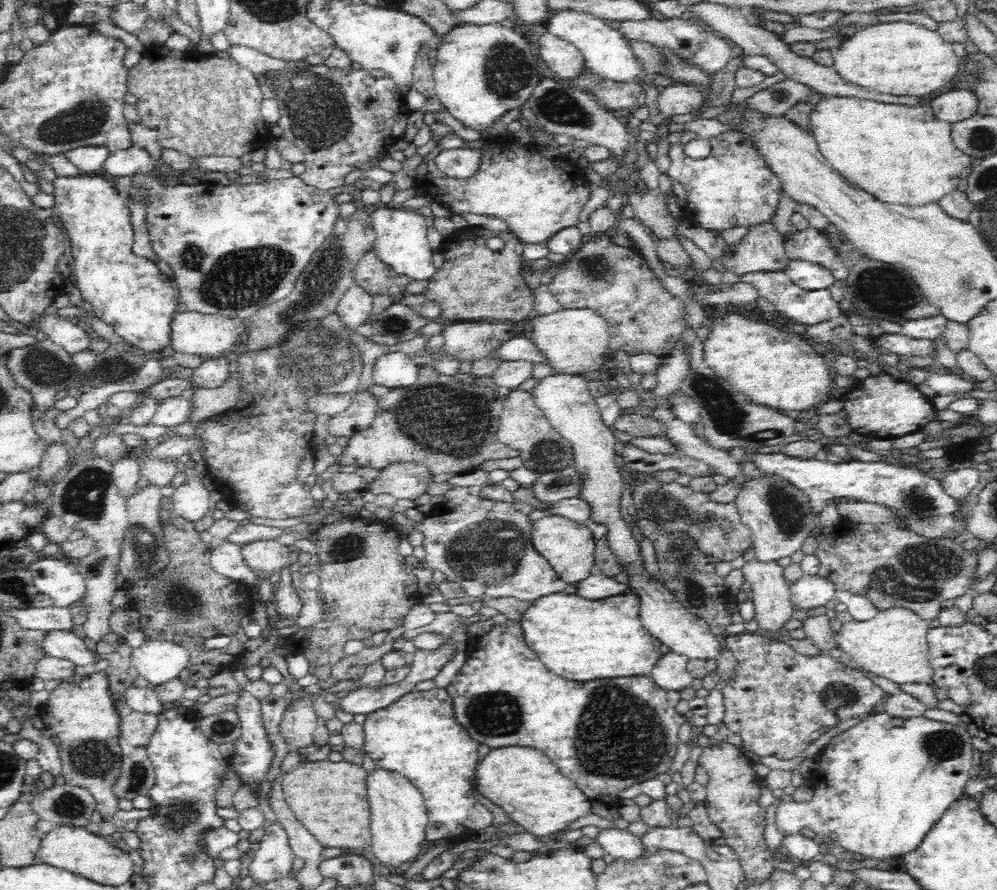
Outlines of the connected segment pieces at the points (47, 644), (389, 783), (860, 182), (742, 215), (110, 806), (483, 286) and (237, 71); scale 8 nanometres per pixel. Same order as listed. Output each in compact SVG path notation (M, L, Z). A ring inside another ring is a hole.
M73 630L48 631L43 644L46 655L85 666L88 670L105 659L98 652L90 650Z
M378 767L369 772L367 782L371 814L371 854L376 858L376 862L399 869L402 864L418 860L428 841L426 840L428 815L423 794L400 775Z
M823 95L820 97L820 102L816 102L816 104L812 105L812 110L809 114L809 128L811 129L812 136L814 137L814 140L816 141L816 145L818 146L818 149L820 150L821 154L832 164L832 167L840 173L840 175L843 176L843 178L846 178L851 184L854 184L855 186L858 186L861 190L867 191L869 194L872 194L874 197L878 198L881 202L890 202L890 203L896 203L896 204L906 204L906 205L924 205L926 203L938 203L938 200L940 198L943 198L948 192L952 192L952 190L958 189L959 183L961 179L966 178L971 171L973 170L973 165L971 158L968 154L964 154L964 152L958 150L958 148L954 147L954 144L951 139L951 123L949 122L942 122L941 120L938 120L935 117L935 114L933 113L932 107L929 104L926 104L926 106L914 106L912 108L908 105L902 105L902 104L894 104L894 103L883 103L883 102L876 102L874 100L866 100L863 98L852 98L852 97L839 97L836 95Z
M728 130L709 140L712 151L707 158L693 160L684 154L684 150L690 140L696 139L695 132L685 132L668 153L672 162L666 176L679 182L686 191L685 216L701 228L716 233L736 227L748 230L772 223L778 212L780 179L764 165L752 144L744 141L737 132Z
M89 671L78 687L63 682L50 692L46 704L40 708L45 727L54 730L62 762L62 777L68 785L80 786L94 795L95 810L104 821L112 821L118 812L118 800L112 792L122 771L122 758L127 748L122 741L116 704L110 696L109 671Z
M468 227L460 229L448 238L444 238L443 244L438 249L444 256L442 268L430 278L429 285L423 294L428 301L436 303L440 308L440 318L453 322L478 322L478 321L509 321L532 317L535 306L534 291L526 284L524 272L528 270L526 257L524 257L524 245L512 232L503 233L492 230ZM502 236L504 248L502 250L491 250L488 246L490 238Z
M152 45L143 52L138 64L127 70L127 92L136 97L136 110L141 123L158 133L162 145L188 157L222 156L240 159L248 152L265 149L277 133L262 117L262 102L266 95L260 89L259 79L234 60L216 54L203 54L198 49L170 50L165 45Z

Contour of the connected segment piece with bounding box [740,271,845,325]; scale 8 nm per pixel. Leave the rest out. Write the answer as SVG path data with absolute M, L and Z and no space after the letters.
M784 271L778 272L752 272L752 274L744 274L741 282L750 284L758 292L758 297L766 298L774 306L778 313L792 318L794 322L802 324L818 324L832 320L842 314L844 310L839 304L833 300L828 290L806 291L799 288L792 280L785 275Z

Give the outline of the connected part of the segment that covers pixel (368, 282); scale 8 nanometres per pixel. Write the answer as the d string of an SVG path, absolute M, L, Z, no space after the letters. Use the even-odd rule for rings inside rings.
M374 249L360 257L355 270L357 286L364 288L372 296L390 297L392 302L398 302L405 297L403 292L407 292L410 281L382 262Z

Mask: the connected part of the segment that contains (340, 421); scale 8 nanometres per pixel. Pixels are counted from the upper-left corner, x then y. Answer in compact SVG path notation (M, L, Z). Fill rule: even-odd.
M369 390L356 392L348 408L328 420L328 432L337 439L341 436L350 439L357 432L366 430L376 416L376 398Z

